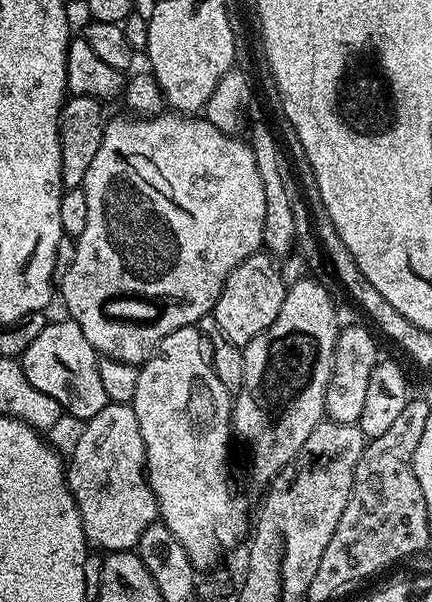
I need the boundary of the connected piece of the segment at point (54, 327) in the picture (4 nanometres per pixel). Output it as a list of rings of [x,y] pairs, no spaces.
[[[63,317],[57,321],[50,321],[42,329],[42,333],[38,333],[37,339],[30,345],[30,349],[26,349],[26,353],[21,355],[18,362],[23,369],[26,381],[40,391],[46,393],[48,397],[54,397],[54,401],[58,401],[61,412],[73,415],[79,421],[86,421],[90,417],[94,417],[94,413],[99,413],[108,403],[106,397],[106,389],[102,386],[102,380],[98,374],[98,365],[100,359],[98,353],[90,345],[90,341],[86,341],[86,333],[82,333],[82,329],[78,329],[78,325],[71,317]]]

